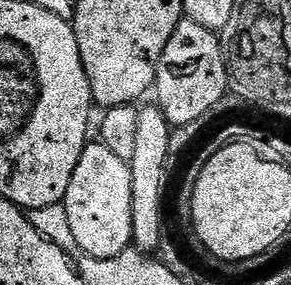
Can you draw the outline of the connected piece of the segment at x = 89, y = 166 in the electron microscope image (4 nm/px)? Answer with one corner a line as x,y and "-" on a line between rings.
96,140
85,146
62,204
66,208
66,220
70,220
70,232
74,232
76,247
82,252
95,258
113,258
133,245
132,167
118,160
118,156
114,156
114,152
110,152
110,148
106,148
103,142

